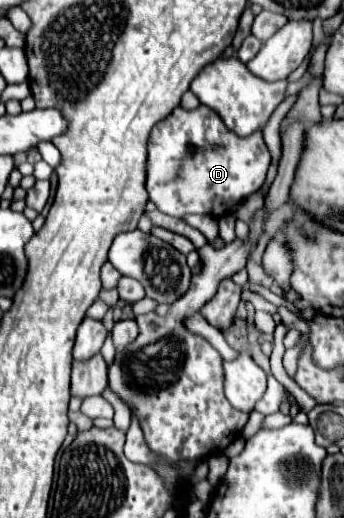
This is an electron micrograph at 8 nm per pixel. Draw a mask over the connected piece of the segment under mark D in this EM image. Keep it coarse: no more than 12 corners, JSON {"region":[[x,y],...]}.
{"region":[[176,107],[150,133],[146,189],[178,219],[260,189],[262,131]]}

